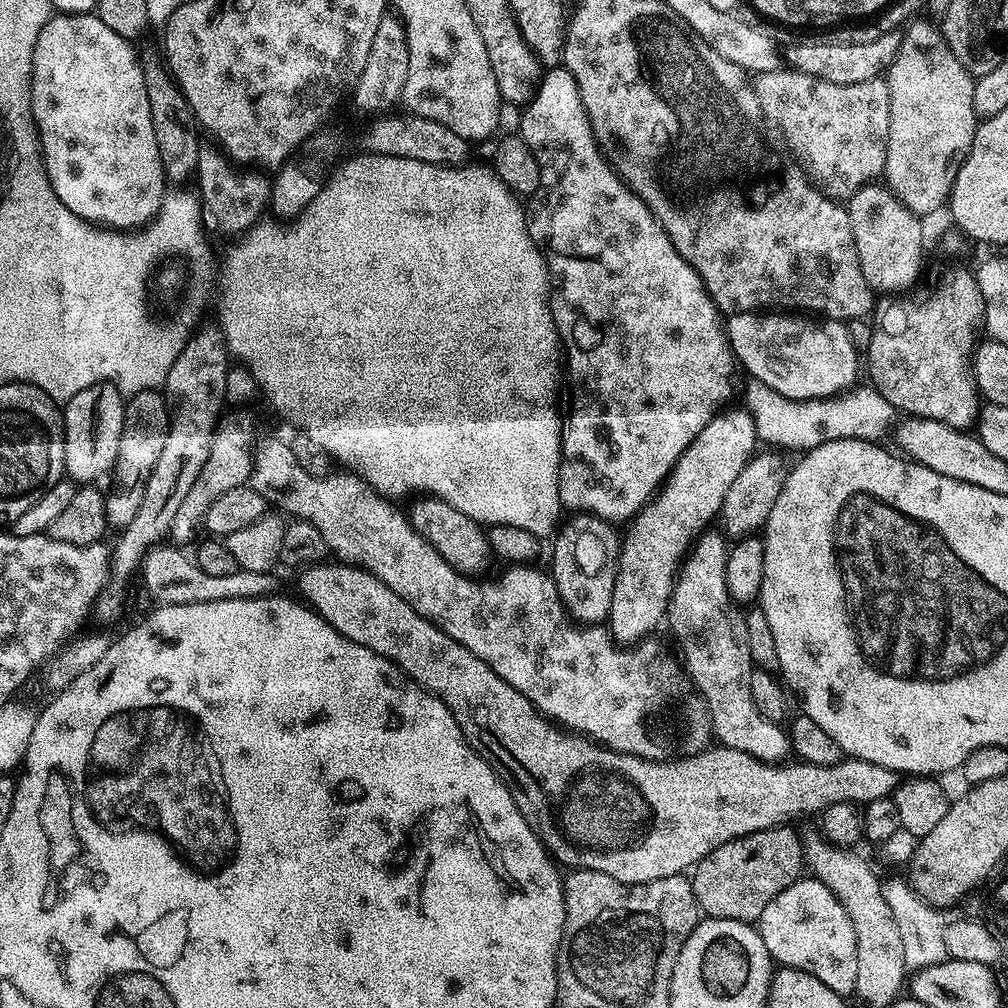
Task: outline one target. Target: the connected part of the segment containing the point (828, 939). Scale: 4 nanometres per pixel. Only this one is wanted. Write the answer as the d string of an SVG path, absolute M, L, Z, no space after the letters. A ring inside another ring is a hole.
M815 878L795 880L770 902L770 906L766 906L766 910L762 910L758 924L760 937L766 942L766 950L773 961L790 962L791 967L802 969L818 978L818 982L826 982L830 990L842 997L848 998L855 993L858 946L854 926L838 898L834 898L823 882Z

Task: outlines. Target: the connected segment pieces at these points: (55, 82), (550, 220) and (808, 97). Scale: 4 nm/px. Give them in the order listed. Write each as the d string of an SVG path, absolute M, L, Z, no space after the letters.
M66 12L53 14L48 17L46 26L38 34L38 42L34 46L32 59L32 120L36 124L36 131L40 134L40 151L44 153L44 169L50 178L50 186L54 186L54 194L62 198L62 202L74 214L84 220L91 220L93 224L109 226L114 230L138 230L155 217L164 202L166 195L166 177L159 157L157 139L154 138L153 123L151 121L150 103L146 96L146 82L144 81L144 65L141 57L136 56L133 41L122 38L122 34L114 34L106 22L102 22L94 14L87 12Z
M563 66L548 68L540 77L536 96L523 112L518 134L526 146L530 146L534 158L538 158L540 171L538 190L526 204L528 233L548 264L548 274L554 285L550 292L552 317L560 331L562 352L566 357L566 384L572 387L572 409L569 412L567 409L564 438L560 441L560 502L565 509L573 508L571 511L576 514L587 514L605 522L628 522L656 495L690 442L694 442L694 438L698 438L705 426L727 405L724 403L732 396L732 371L737 371L738 361L730 346L725 317L704 289L702 278L688 265L686 258L674 250L674 242L670 242L666 230L656 221L656 215L648 209L646 202L642 202L640 195L624 183L623 176L596 145L586 106L582 104L582 94L568 69Z
M782 66L776 72L759 73L754 80L754 89L765 117L780 127L782 140L784 135L785 142L796 151L795 159L802 165L809 181L824 195L837 202L847 202L859 188L873 183L883 173L890 126L887 79L835 84Z

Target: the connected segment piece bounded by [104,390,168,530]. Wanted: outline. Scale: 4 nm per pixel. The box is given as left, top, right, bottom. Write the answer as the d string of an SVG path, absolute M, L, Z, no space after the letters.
M159 391L140 392L137 396L127 397L122 438L118 442L118 458L111 477L112 489L107 489L104 498L106 518L113 529L123 530L130 522L134 522L134 514L138 514L138 506L142 506L142 494L154 470L154 462L158 462L162 446L166 446L167 433L168 406Z

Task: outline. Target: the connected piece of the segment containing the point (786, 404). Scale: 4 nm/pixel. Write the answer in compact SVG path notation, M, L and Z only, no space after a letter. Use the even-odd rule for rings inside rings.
M749 379L747 381L748 389L744 392L743 407L750 414L750 418L754 418L754 430L756 431L757 441L766 443L776 450L784 450L780 448L800 448L799 450L807 450L817 448L819 444L825 444L828 440L847 440L856 438L861 435L860 427L864 424L863 439L873 442L879 441L880 435L888 426L888 422L894 417L894 410L890 406L890 402L886 402L886 398L882 398L876 389L868 386L865 387L864 396L859 396L856 390L848 390L843 394L837 394L827 397L823 400L795 400L794 398L786 398L782 394L778 394L778 390L774 390L770 386L766 386L760 380Z

